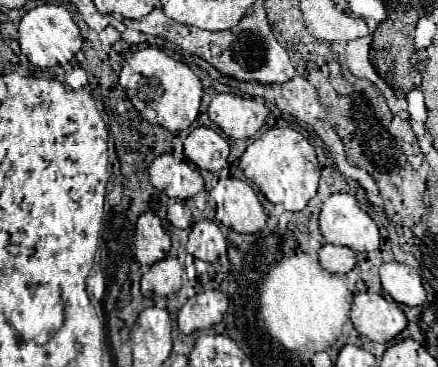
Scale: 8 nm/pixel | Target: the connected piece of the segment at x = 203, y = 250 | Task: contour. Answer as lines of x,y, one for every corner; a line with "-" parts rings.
198,221
190,229
186,251
202,261
216,261
220,255
226,255
226,237
214,221

